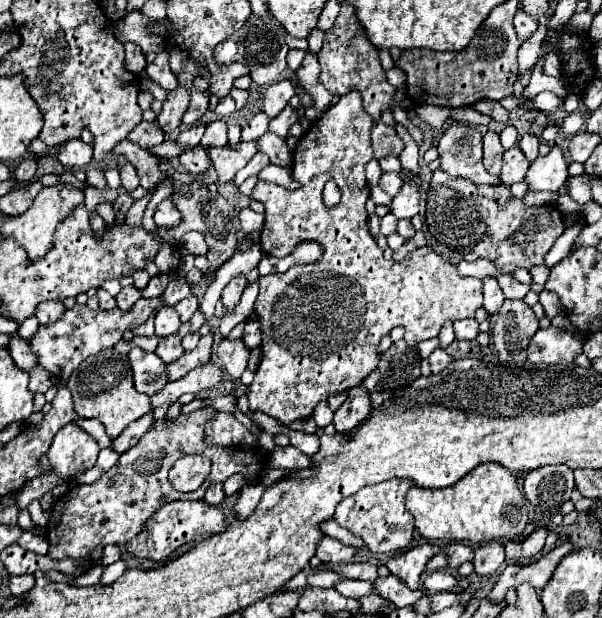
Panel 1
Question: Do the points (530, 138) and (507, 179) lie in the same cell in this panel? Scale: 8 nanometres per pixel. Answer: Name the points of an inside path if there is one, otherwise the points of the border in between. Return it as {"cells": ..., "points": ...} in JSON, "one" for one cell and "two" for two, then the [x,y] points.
{"cells":"two","points":[[517,144],[518,147],[520,147],[520,149],[522,150],[522,153],[524,153],[524,155],[531,162]]}

